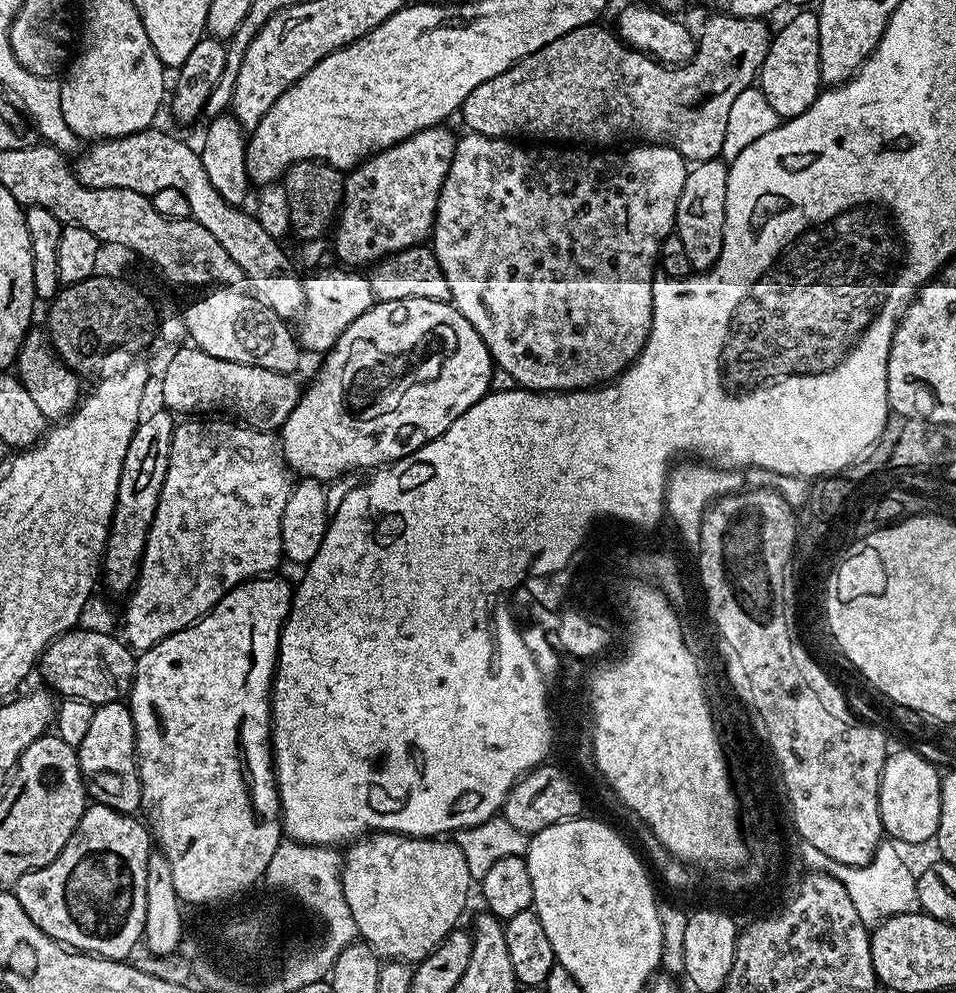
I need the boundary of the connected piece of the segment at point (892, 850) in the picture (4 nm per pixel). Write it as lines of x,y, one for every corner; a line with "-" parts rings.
882,842
874,854
874,858
868,863
855,868
846,866
842,862
834,862
826,858
826,854
812,852
813,869
821,872
829,872
842,886
846,886
846,894
850,894
850,902
854,902
854,910
858,910
858,918
869,926
875,926
887,916
906,914
917,907
916,877
917,873
900,857
901,849
892,842

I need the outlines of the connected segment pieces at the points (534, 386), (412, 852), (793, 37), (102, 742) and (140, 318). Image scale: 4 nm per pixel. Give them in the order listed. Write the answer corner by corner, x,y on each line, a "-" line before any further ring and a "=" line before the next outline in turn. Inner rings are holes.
468,132
464,134
464,137
461,135
457,139
454,158
450,162
450,170
446,174
446,182
442,186
440,197
438,198
436,221
432,223
430,233
430,247
432,253
438,258
438,266
442,266
442,274
446,274
446,282
450,282
451,303
464,315
466,322
470,322
470,326
474,326
474,330
478,330
482,342
486,342
486,346
490,350
493,365
499,371
510,374
513,381
519,387
530,388
534,392
575,392
577,390
595,388
601,384
615,380
621,372
625,372
636,361
636,355
644,349
644,343
650,334
650,326
652,325
652,281
654,279
652,268
654,272
658,264
661,242
668,236
673,235
676,226
678,198
682,194
682,182
686,182
689,165
686,163
684,156
678,154
678,150
668,148
664,144
646,144
640,142
635,146
625,147
628,148
625,152
616,152
620,150
581,150
576,146
532,146
536,148
523,148
520,144
523,143
513,142
511,139
498,136
483,136
477,132
=
374,832
349,845
344,856
344,869
340,872
340,884
342,894
346,898
348,912
354,914
354,922
357,923
359,939
372,947
377,956
385,961
399,960
401,962
419,962
428,957
428,953
436,951
443,944
449,932
457,927
460,915
468,904
468,887
474,884
470,869
466,864
462,850
448,838
421,838
419,836
400,836
396,832
=
815,11
792,16
772,37
766,58
760,67
758,87
780,118
802,114
822,91
820,78
820,39
=
115,700
94,710
94,718
78,749
80,773
85,793
95,803
119,812
136,814
140,806
140,767
136,765
136,731
132,710
127,703
=
103,274
61,287
49,308
52,309
48,312
46,331
48,340
52,343
52,349
57,352
61,362
71,372
81,377
103,378
112,375
113,372
122,371
127,364
133,363
139,357
136,355
151,342
152,336
154,340
154,333
158,328
154,304
151,304
134,285
127,284
124,280
115,280
112,276
103,276

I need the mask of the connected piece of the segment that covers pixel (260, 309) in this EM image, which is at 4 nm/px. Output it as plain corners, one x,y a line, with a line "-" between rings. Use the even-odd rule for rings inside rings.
216,286
200,295
204,294
188,305
184,304
182,308
188,331
187,339
195,347
228,362
245,363
246,366
260,366
278,372
299,373
302,349
297,333
288,329
291,328
289,321
279,317
255,294
247,292
247,296
244,290

